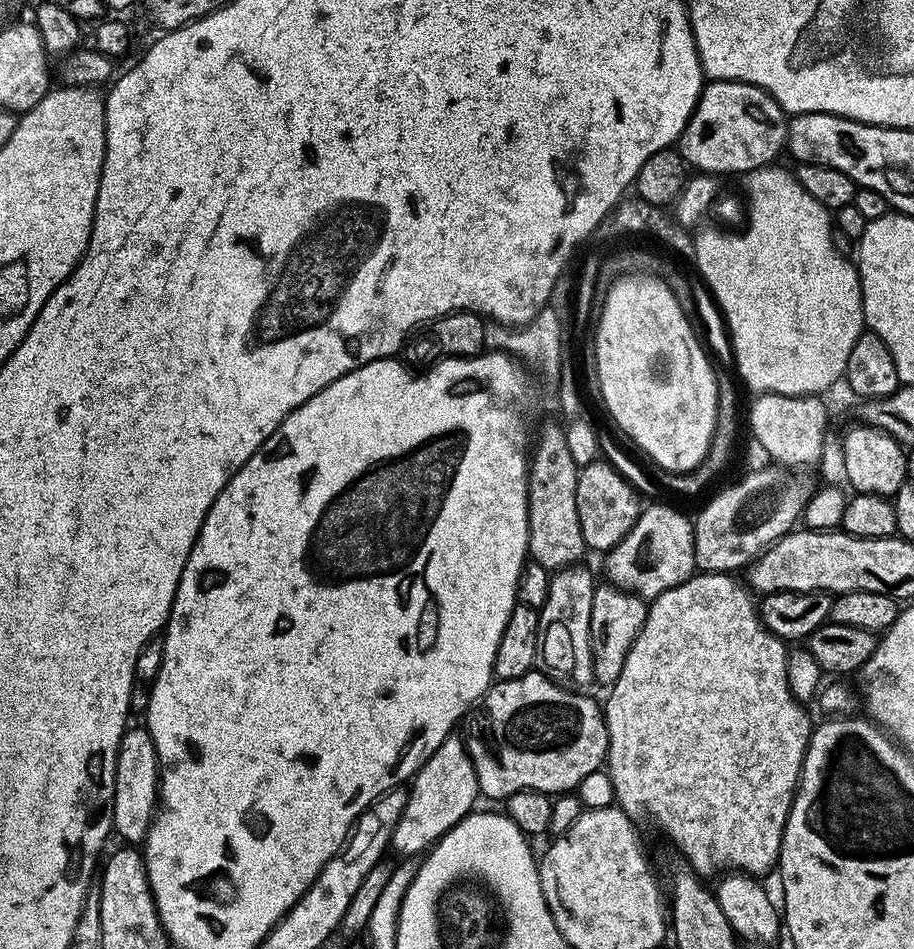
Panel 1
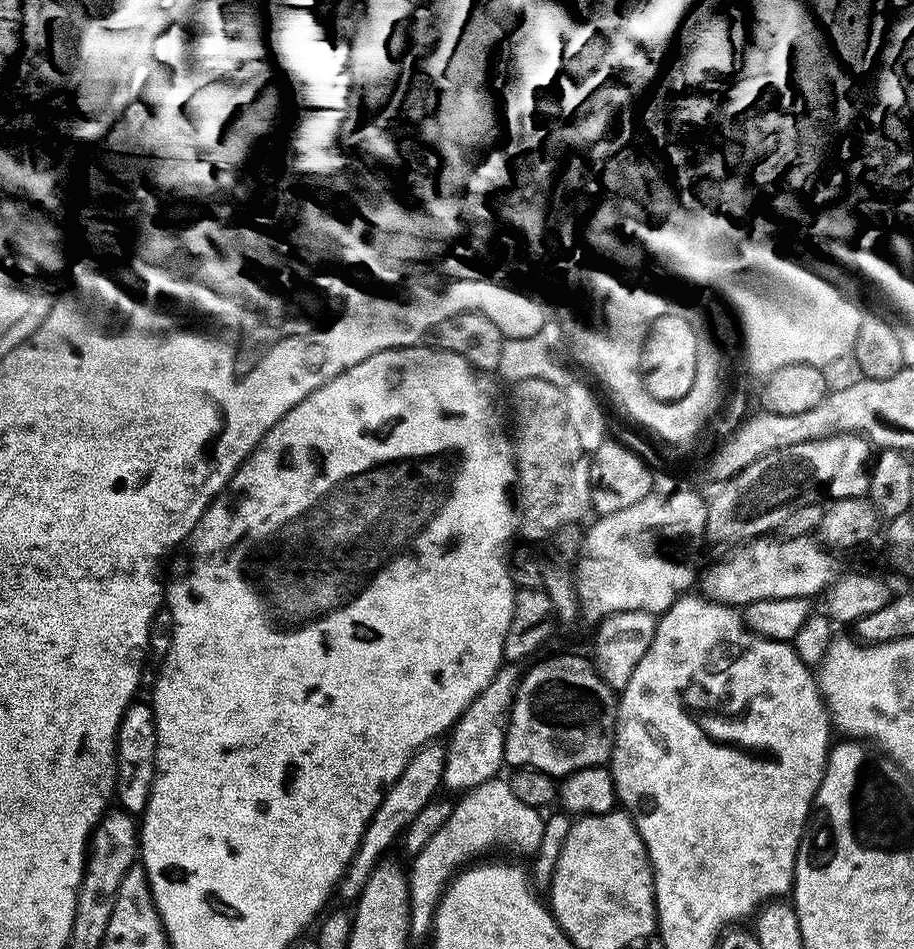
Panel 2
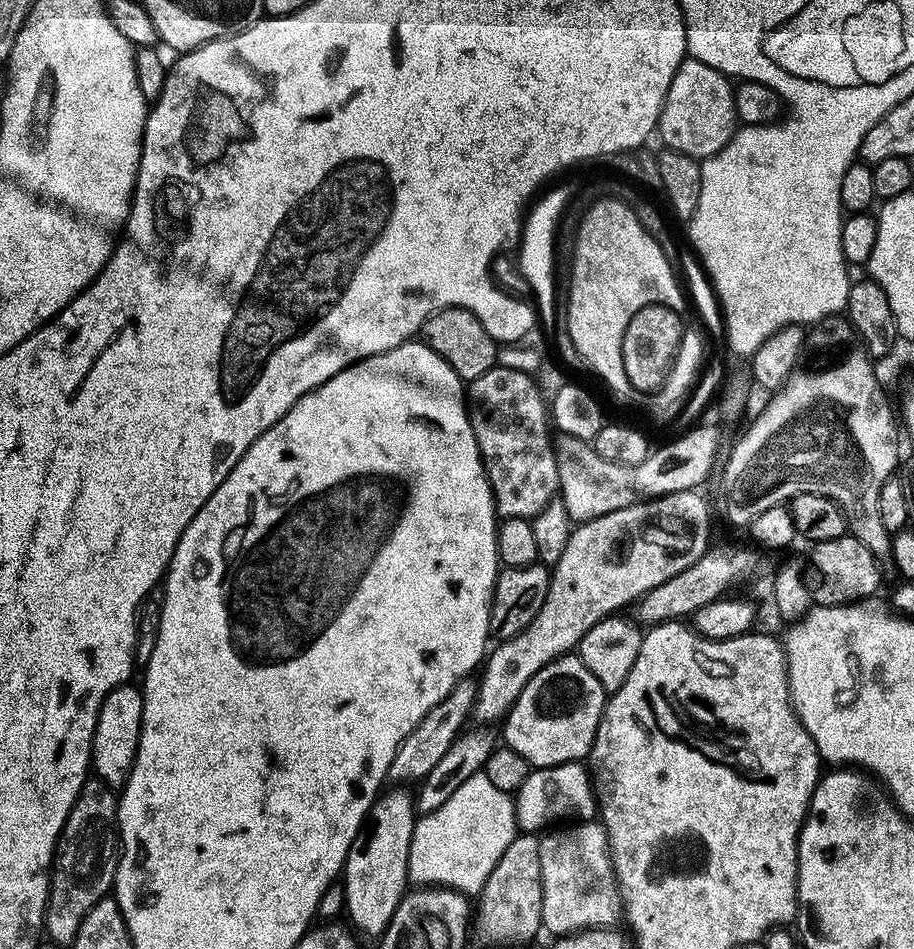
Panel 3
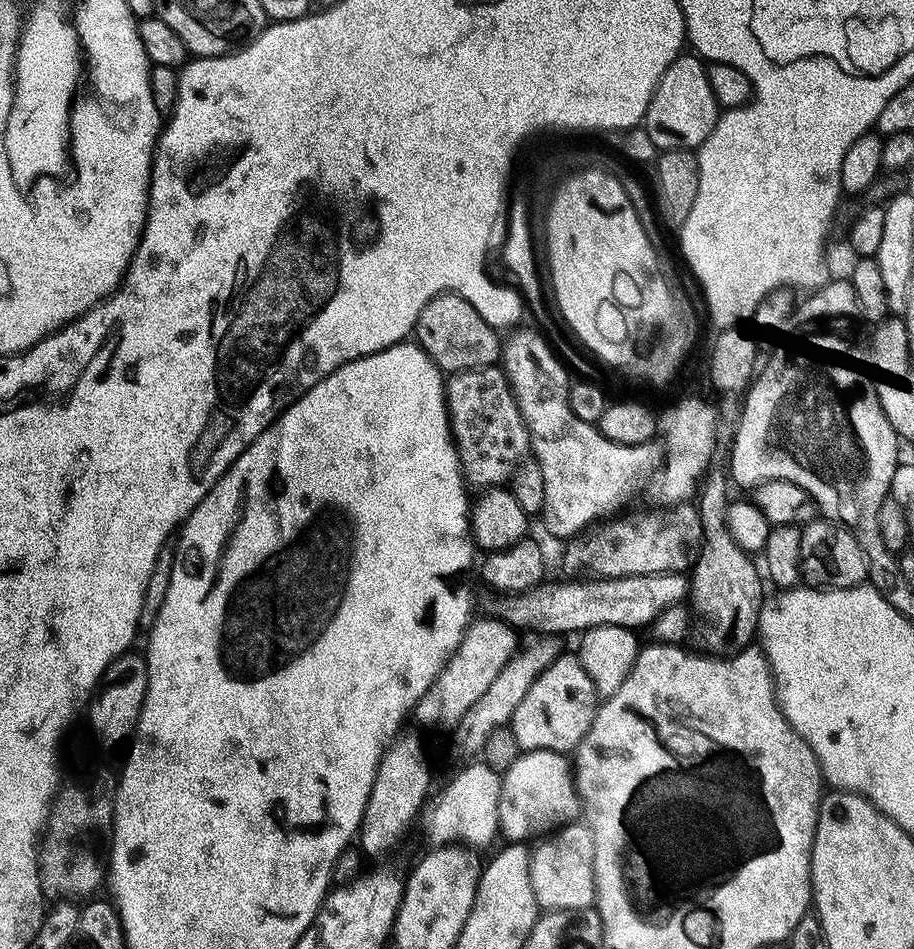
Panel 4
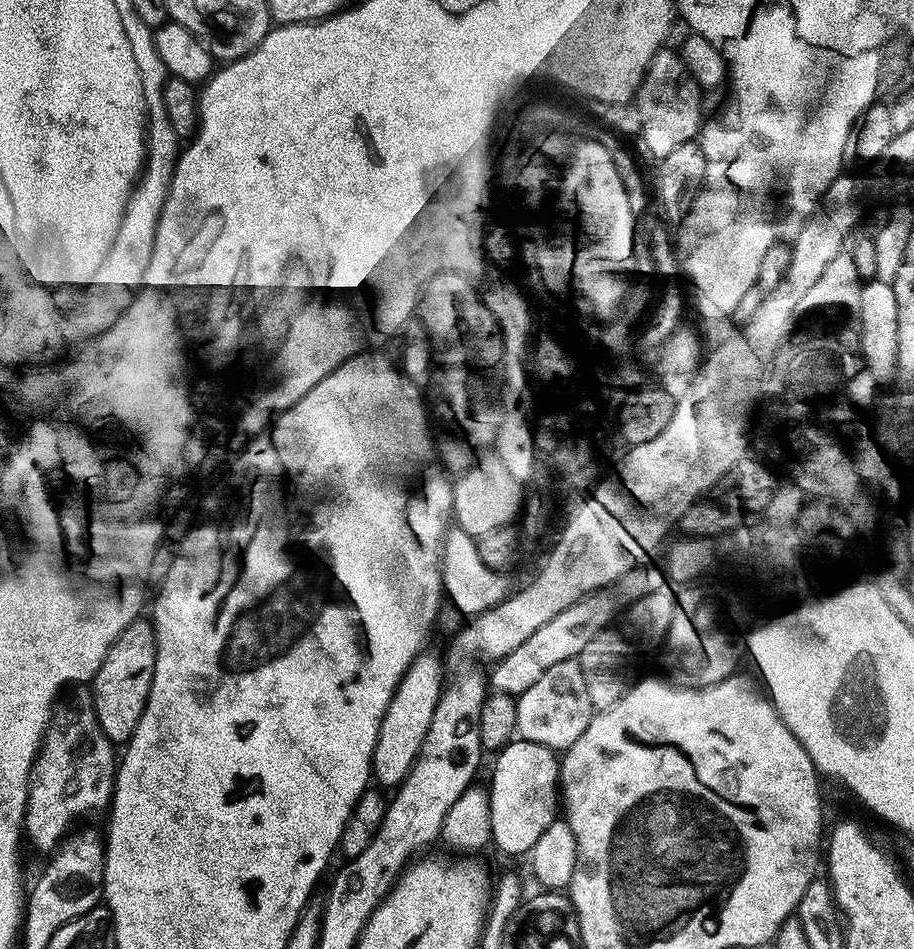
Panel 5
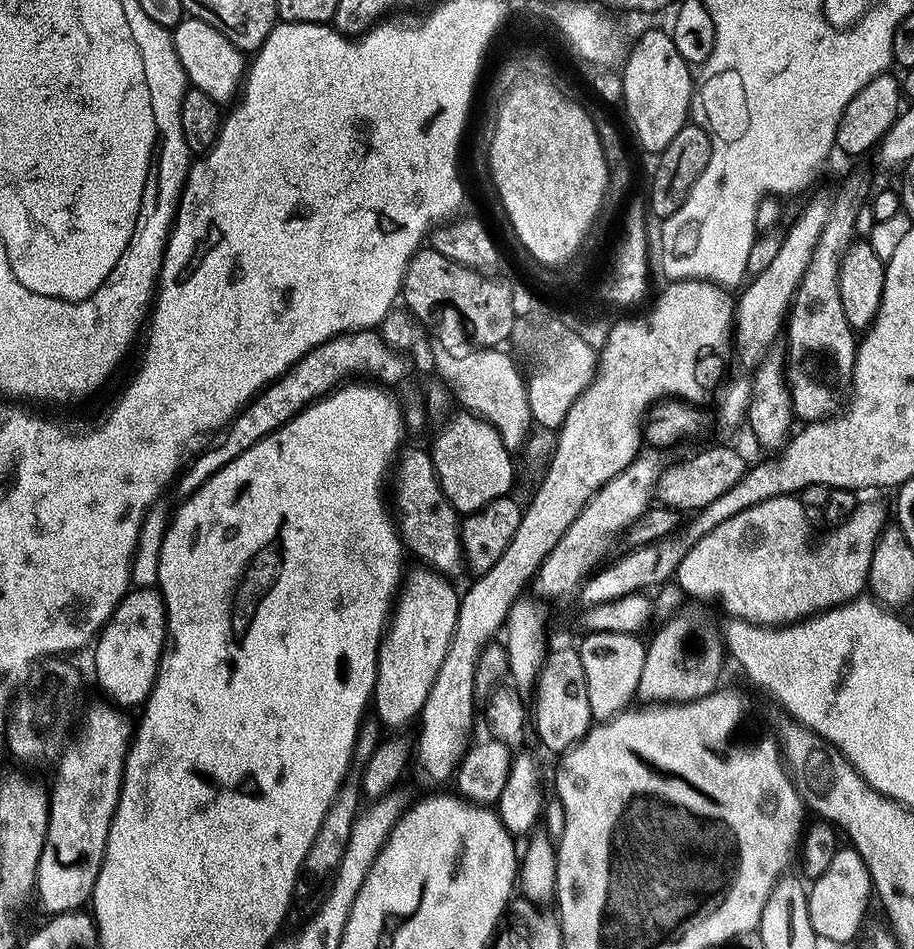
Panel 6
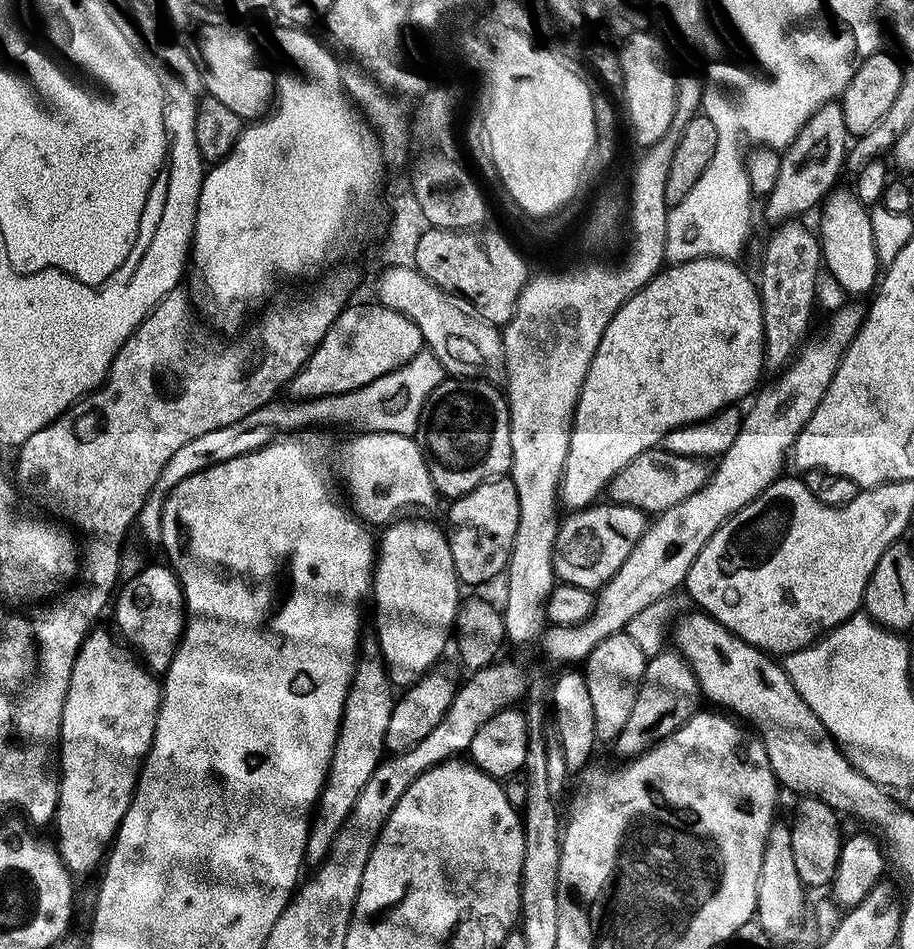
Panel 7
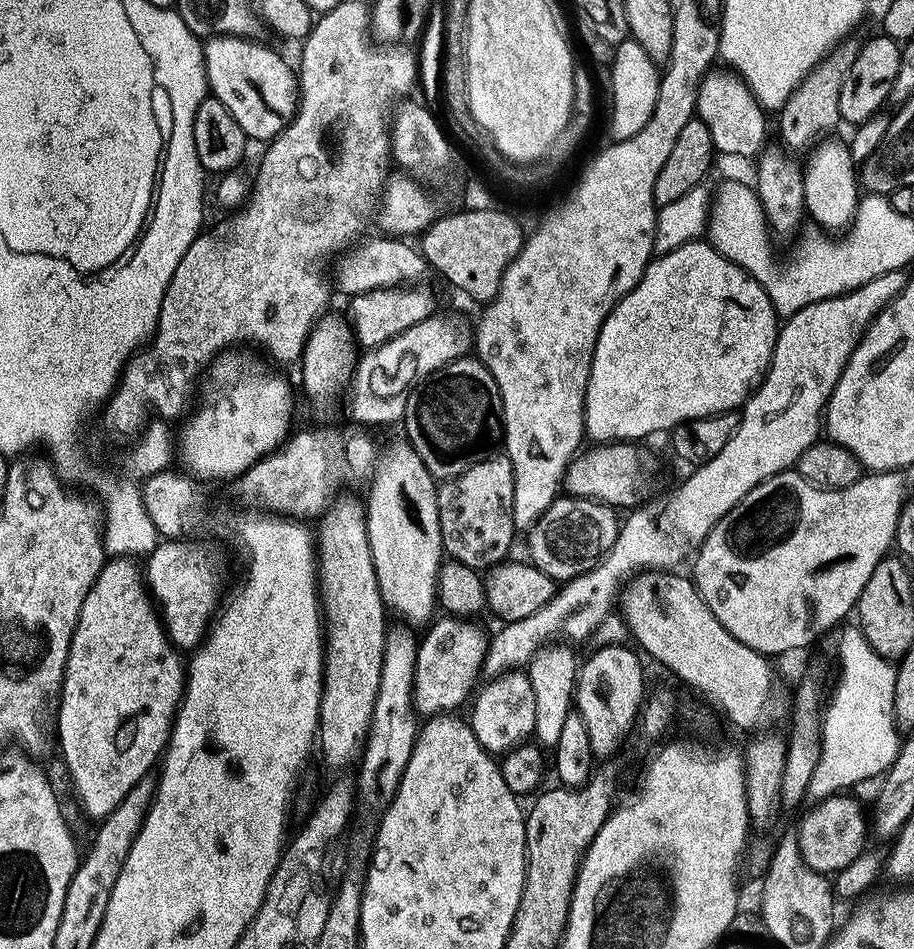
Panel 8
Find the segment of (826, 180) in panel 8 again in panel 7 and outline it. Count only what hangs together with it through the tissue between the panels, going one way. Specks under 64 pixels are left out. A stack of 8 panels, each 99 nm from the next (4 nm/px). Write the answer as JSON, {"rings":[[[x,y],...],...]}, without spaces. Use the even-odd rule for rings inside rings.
{"rings":[[[851,191],[829,192],[823,201],[823,208],[824,213],[820,216],[820,230],[818,229],[823,267],[826,272],[828,268],[829,274],[836,279],[836,284],[842,291],[852,295],[849,297],[860,298],[856,296],[864,295],[867,297],[878,284],[878,261],[872,230],[872,213],[865,205],[856,201]]]}

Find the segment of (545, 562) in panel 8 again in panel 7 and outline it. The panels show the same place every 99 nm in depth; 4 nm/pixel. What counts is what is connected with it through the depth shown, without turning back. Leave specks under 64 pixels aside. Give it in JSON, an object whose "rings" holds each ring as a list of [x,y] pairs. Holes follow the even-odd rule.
{"rings":[[[597,502],[587,508],[569,511],[568,517],[559,521],[552,547],[552,570],[557,581],[579,588],[600,590],[614,578],[626,558],[630,558],[634,546],[650,523],[649,517],[641,508],[607,503]]]}

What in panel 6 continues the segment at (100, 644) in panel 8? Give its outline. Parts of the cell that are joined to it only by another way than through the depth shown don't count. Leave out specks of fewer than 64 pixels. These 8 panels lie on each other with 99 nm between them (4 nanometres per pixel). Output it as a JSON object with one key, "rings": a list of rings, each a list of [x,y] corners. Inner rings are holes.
{"rings":[[[111,702],[103,703],[94,705],[85,714],[76,741],[61,751],[56,778],[50,786],[47,840],[39,858],[35,886],[48,914],[81,909],[91,899],[104,861],[134,724],[128,721],[127,711]]]}

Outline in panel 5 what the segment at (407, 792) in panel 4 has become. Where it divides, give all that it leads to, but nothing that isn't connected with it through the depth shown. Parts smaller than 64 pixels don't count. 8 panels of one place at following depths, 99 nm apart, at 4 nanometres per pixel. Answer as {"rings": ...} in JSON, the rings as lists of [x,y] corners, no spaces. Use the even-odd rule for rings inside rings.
{"rings":[[[425,650],[414,658],[414,662],[398,682],[378,730],[372,755],[371,779],[375,783],[377,780],[382,787],[395,790],[406,778],[410,766],[414,766],[418,758],[420,747],[426,738],[426,730],[430,730],[430,718],[434,718],[434,706],[438,706],[445,680],[444,664],[431,650]]]}

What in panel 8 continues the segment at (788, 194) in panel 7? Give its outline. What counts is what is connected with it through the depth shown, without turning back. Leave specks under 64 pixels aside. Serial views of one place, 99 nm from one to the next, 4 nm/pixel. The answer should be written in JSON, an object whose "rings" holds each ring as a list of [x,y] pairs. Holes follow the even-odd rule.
{"rings":[[[849,38],[832,49],[808,77],[792,91],[778,116],[780,116],[781,143],[787,148],[809,151],[828,132],[840,124],[839,95],[842,94],[842,82],[846,82],[846,74],[850,74],[850,66],[854,66],[854,58],[858,51],[855,39]]]}

